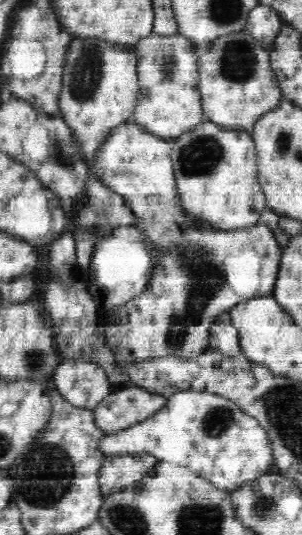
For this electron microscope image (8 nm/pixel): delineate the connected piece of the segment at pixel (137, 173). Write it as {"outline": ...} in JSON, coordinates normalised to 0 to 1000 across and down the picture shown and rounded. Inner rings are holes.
{"outline":[[[430,224],[364,241],[351,262],[305,293],[298,308],[315,335],[391,366],[411,366],[440,398],[474,406],[474,411],[450,417],[450,424],[480,430],[480,439],[517,452],[517,464],[543,473],[543,480],[520,493],[520,505],[507,510],[507,521],[474,550],[450,551],[437,561],[384,574],[361,591],[341,581],[331,589],[331,613],[351,643],[371,652],[384,679],[417,695],[424,669],[467,675],[540,665],[586,665],[606,671],[662,665],[695,650],[695,619],[728,585],[755,587],[788,563],[897,550],[917,527],[940,469],[921,456],[904,428],[874,417],[854,415],[838,424],[765,432],[646,422],[623,396],[609,393],[579,350],[566,280],[566,264],[483,247],[470,234]]]}

